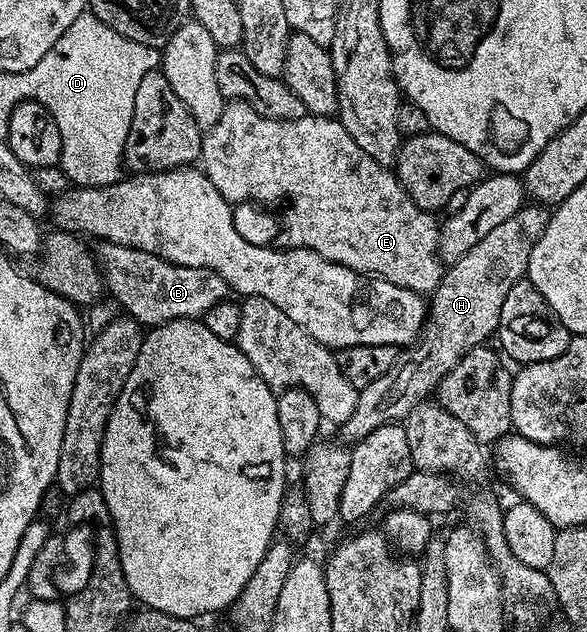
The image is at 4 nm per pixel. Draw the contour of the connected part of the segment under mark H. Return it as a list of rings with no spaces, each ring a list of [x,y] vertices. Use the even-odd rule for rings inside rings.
[[[525,204],[521,210],[514,212],[514,216],[510,216],[510,220],[502,220],[498,228],[493,228],[487,236],[482,236],[482,240],[474,244],[474,248],[470,248],[466,256],[462,256],[462,260],[451,263],[445,269],[438,288],[430,296],[430,305],[427,307],[419,338],[397,353],[394,365],[384,375],[378,376],[378,380],[373,380],[366,384],[366,388],[359,390],[358,404],[354,404],[350,420],[342,423],[342,438],[345,443],[361,442],[370,432],[374,432],[374,428],[403,423],[409,412],[425,401],[431,395],[428,394],[431,390],[433,393],[439,387],[440,381],[450,372],[450,368],[454,368],[454,364],[458,364],[458,360],[462,360],[466,352],[470,352],[475,346],[485,345],[489,341],[488,337],[492,338],[497,333],[502,304],[505,303],[510,288],[526,278],[530,252],[534,252],[534,244],[538,244],[546,228],[548,215],[549,211],[539,204]]]

